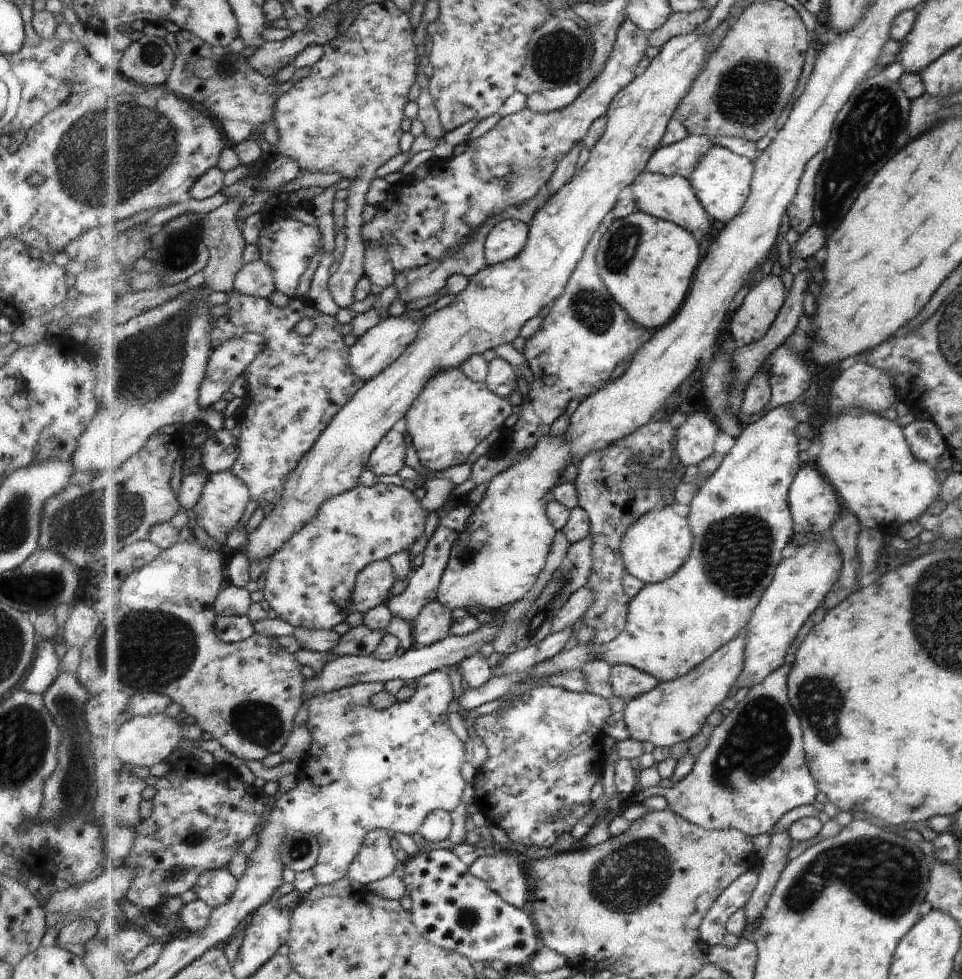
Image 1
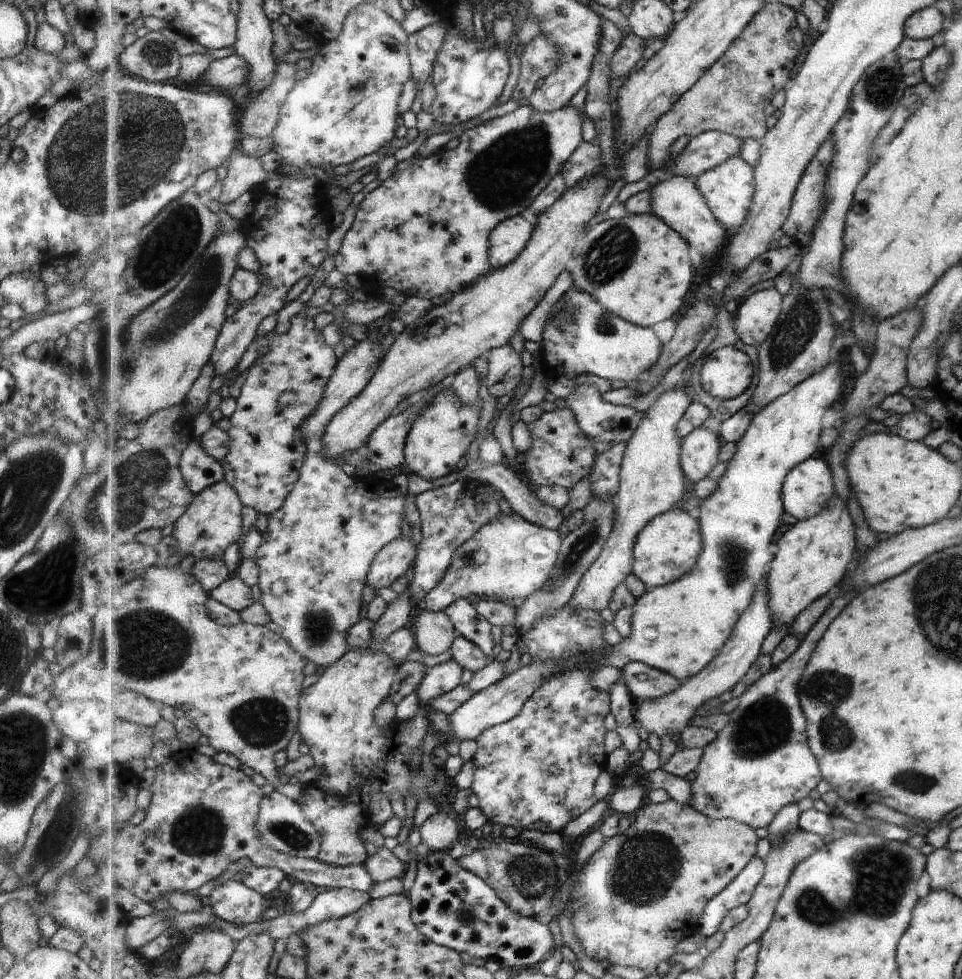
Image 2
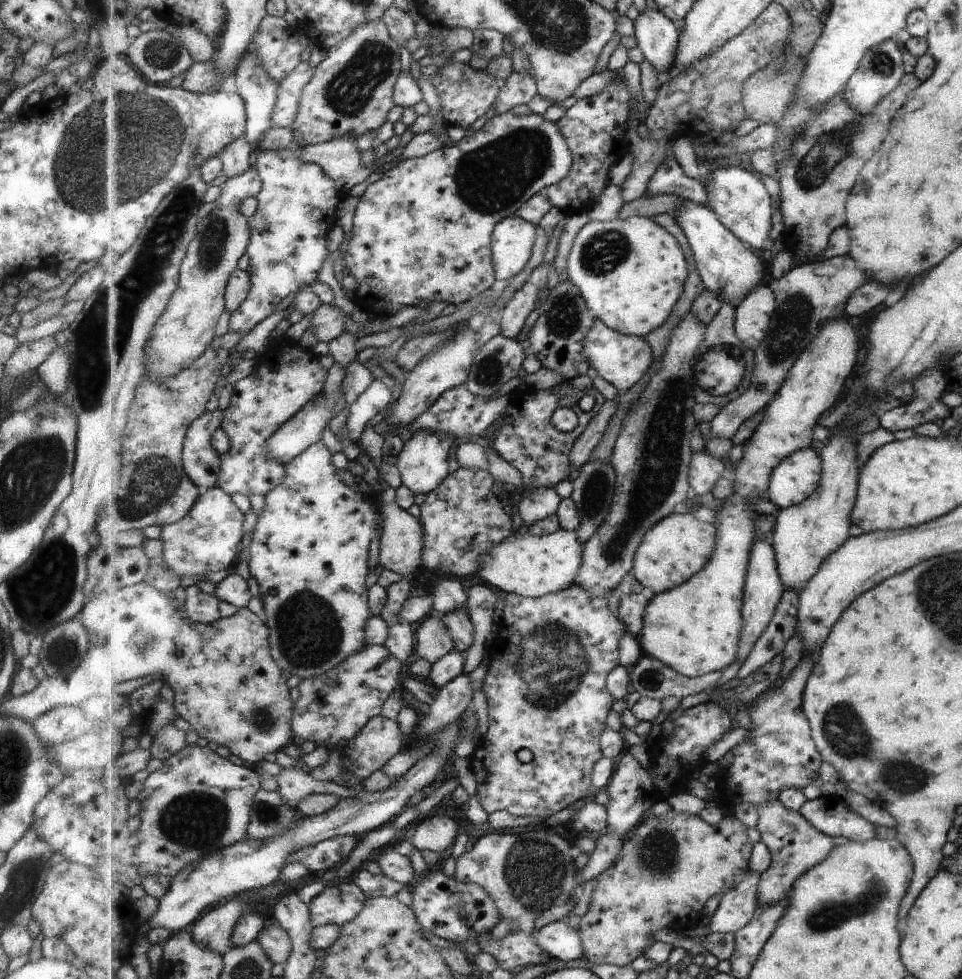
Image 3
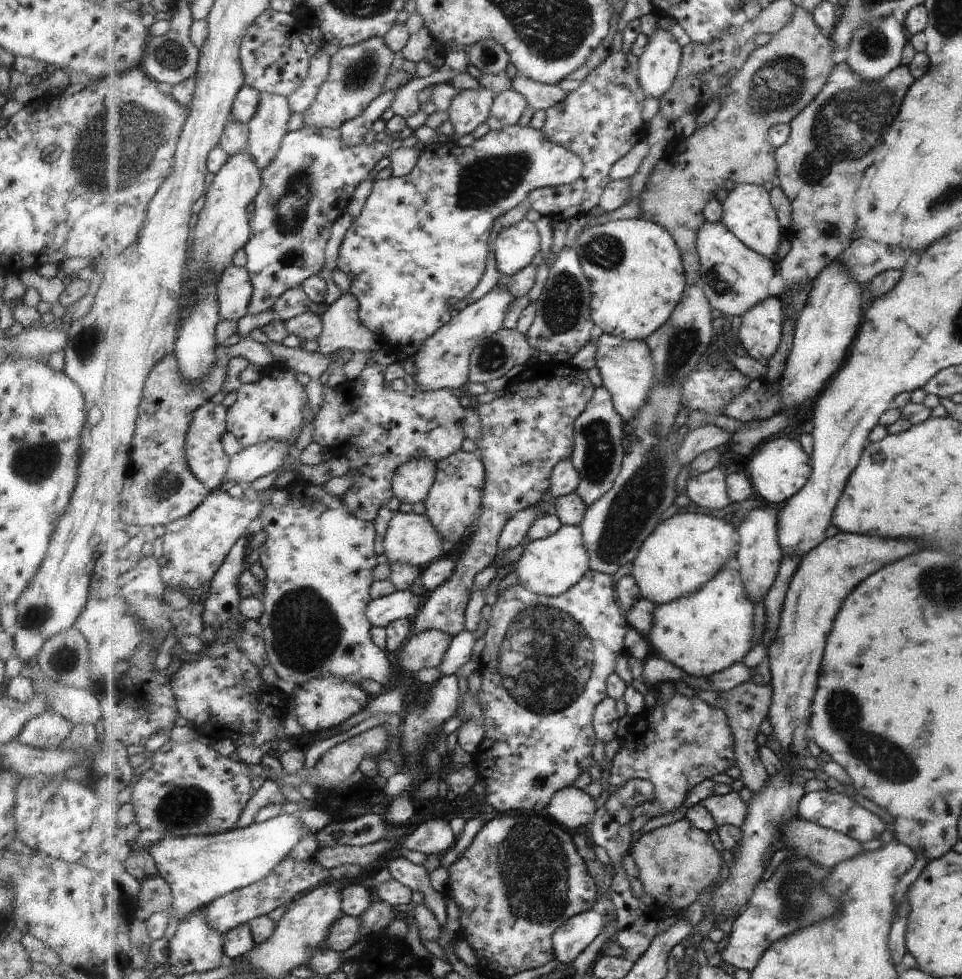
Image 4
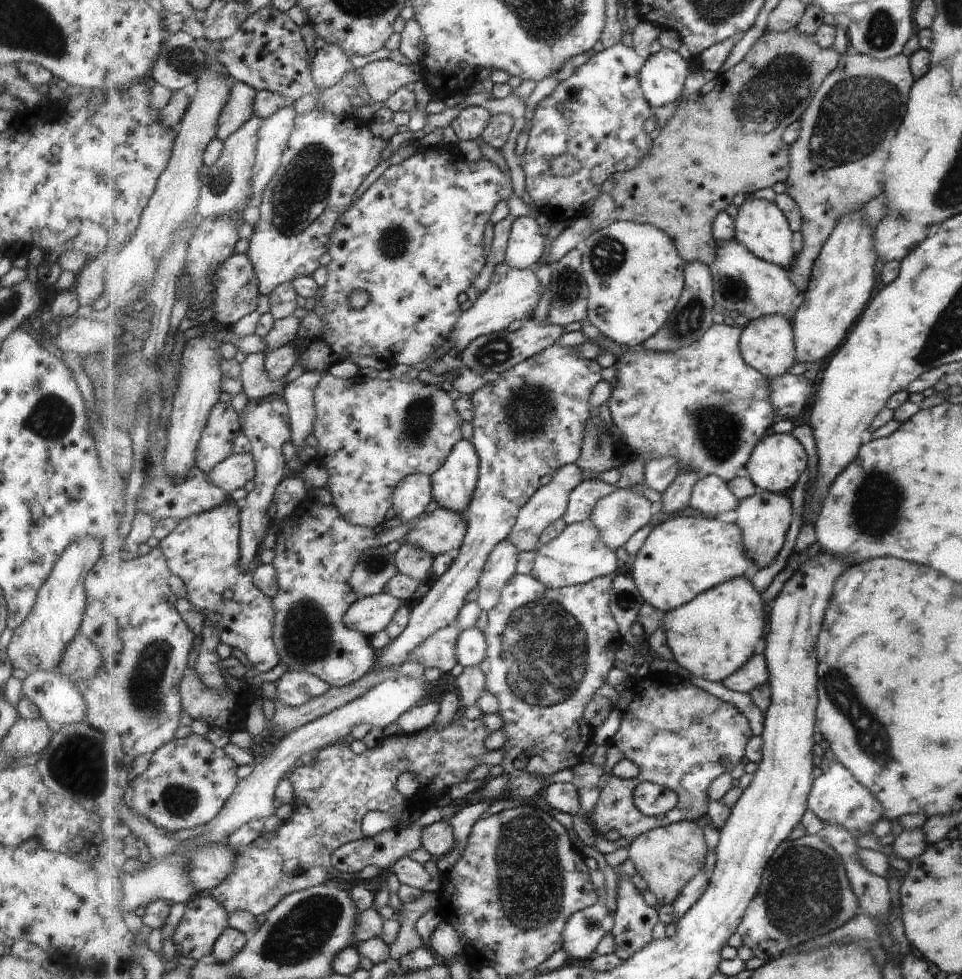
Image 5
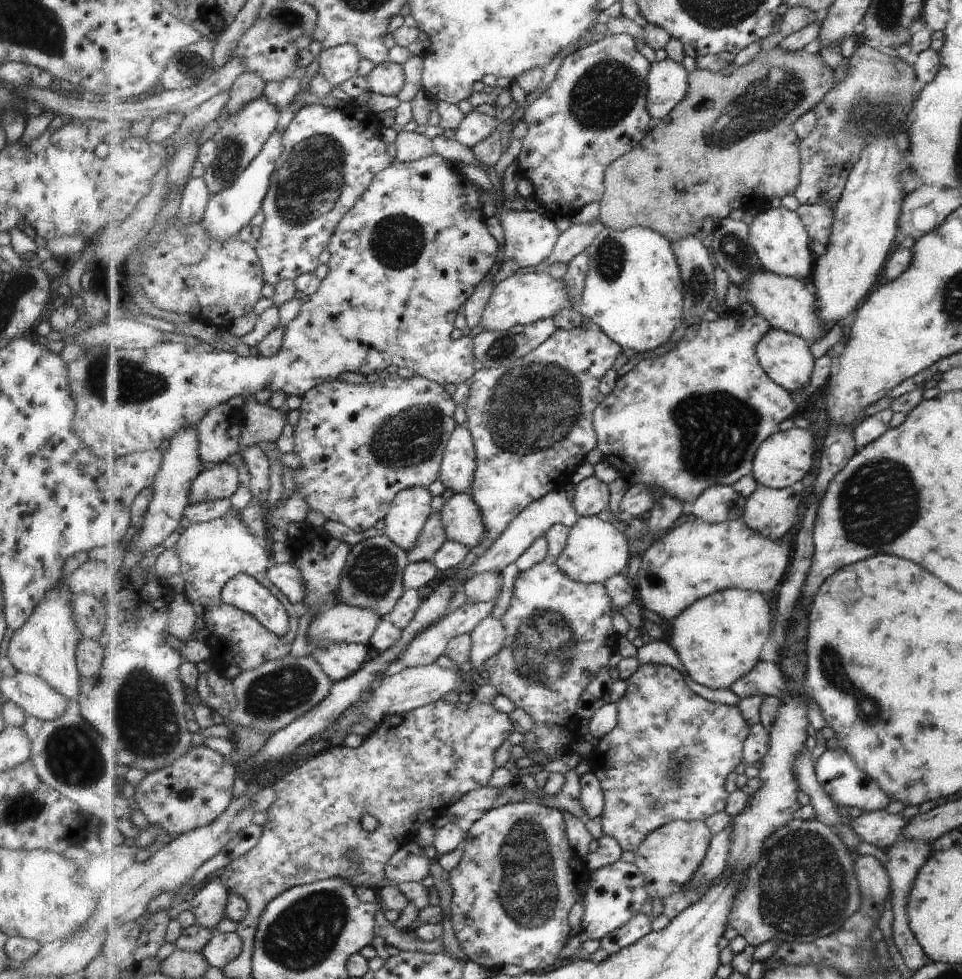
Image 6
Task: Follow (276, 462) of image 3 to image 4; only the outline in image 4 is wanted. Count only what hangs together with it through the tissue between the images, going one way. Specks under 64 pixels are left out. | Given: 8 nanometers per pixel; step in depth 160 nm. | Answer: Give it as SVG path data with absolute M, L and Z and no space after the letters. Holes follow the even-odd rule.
M281 361L264 370L261 380L242 385L235 391L236 401L228 408L227 431L232 432L245 448L271 439L285 441L293 448L304 424L304 409L309 402L307 388L295 378L295 371Z

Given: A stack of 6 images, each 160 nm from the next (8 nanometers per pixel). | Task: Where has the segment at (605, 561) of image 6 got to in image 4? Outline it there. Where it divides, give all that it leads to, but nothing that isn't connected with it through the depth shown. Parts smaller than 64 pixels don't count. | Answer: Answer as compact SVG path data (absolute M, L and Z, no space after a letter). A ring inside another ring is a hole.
M581 525L562 526L555 534L544 539L524 542L522 547L519 558L509 566L516 579L513 586L522 586L542 597L558 597L569 592L592 570Z

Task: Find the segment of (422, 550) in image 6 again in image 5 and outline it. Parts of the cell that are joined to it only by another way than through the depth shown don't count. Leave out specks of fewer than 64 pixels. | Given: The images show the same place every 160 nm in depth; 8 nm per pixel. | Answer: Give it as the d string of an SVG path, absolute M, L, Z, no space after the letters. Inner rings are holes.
M405 542L397 550L396 556L395 562L398 573L418 581L431 578L435 557L419 550L414 545L407 545Z

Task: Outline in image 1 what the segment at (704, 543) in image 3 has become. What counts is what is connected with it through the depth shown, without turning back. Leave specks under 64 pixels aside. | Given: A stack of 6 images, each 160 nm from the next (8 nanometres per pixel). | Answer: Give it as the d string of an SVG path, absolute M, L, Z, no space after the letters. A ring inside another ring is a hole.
M671 505L646 512L625 531L620 549L629 574L646 584L657 584L671 578L689 560L694 536L688 517L679 516Z

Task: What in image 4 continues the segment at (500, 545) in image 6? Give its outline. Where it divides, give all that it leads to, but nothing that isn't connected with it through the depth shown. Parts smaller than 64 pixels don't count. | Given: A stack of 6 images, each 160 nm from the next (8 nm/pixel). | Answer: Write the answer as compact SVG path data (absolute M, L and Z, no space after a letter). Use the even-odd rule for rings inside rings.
M569 458L561 460L552 472L550 489L551 494L554 496L552 502L549 505L545 505L543 502L537 504L538 507L545 509L544 514L549 513L550 515L556 514L556 508L554 504L559 497L570 495L576 492L579 486L581 475L577 470L574 460Z

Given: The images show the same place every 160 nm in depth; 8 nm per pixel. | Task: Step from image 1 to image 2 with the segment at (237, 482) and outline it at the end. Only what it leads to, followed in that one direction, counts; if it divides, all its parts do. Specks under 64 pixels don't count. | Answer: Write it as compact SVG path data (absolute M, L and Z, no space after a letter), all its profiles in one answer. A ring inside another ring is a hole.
M225 480L200 492L191 501L187 512L179 518L173 529L172 536L177 540L177 554L183 554L185 557L191 554L197 560L207 556L222 557L225 550L233 542L237 542L243 534L243 518L241 518L243 506L244 503L236 488Z

